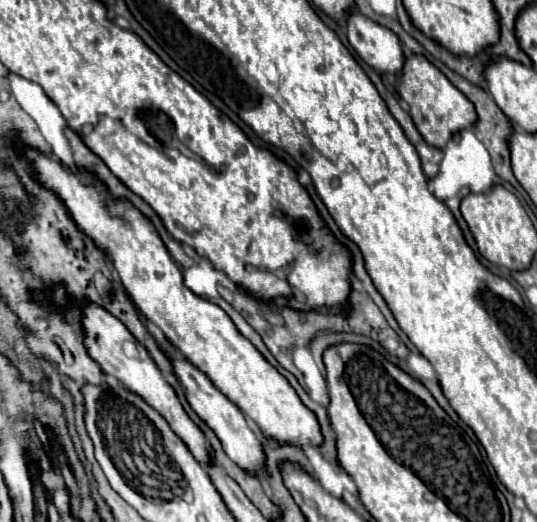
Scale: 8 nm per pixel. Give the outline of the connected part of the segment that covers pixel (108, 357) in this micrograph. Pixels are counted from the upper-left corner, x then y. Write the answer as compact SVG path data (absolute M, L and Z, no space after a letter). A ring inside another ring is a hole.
M91 305L91 309L87 309L87 307L83 309L83 329L85 329L85 345L89 349L89 355L101 365L101 369L105 373L113 375L115 379L119 379L129 391L137 393L139 397L145 399L147 405L151 405L155 411L159 411L161 417L169 423L169 427L189 447L191 455L201 465L207 465L209 457L211 457L211 447L209 447L209 441L207 441L205 433L187 415L187 411L183 409L175 389L165 381L159 367L155 365L155 361L147 353L147 349L143 349L143 345L139 345L135 341L135 337L131 337L127 327L117 317L111 317L111 313L103 313L103 309L95 309L95 305Z

